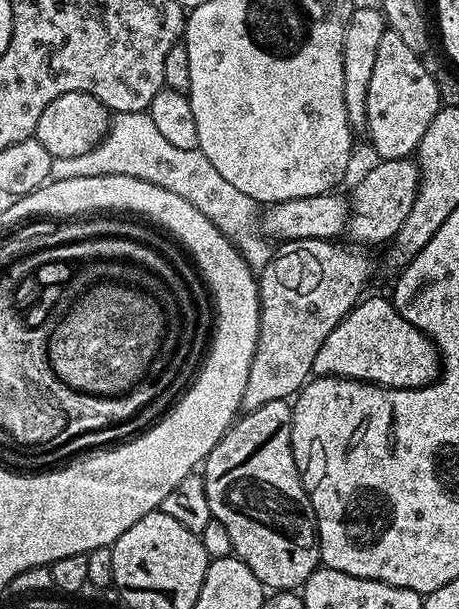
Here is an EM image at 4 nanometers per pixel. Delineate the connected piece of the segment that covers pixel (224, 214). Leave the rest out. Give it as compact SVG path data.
M148 112L114 114L100 144L88 152L80 152L80 156L60 156L52 160L51 179L73 180L78 176L136 176L160 184L160 188L168 188L168 192L176 192L176 196L184 196L188 204L200 208L255 271L261 272L270 263L272 242L260 229L259 203L244 196L244 192L239 192L229 180L224 180L201 150L176 148L158 131L156 124L152 124Z

